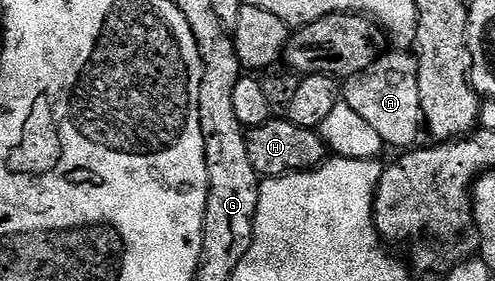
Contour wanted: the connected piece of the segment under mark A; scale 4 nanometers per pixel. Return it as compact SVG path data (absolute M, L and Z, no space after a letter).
M410 52L383 53L364 72L356 72L344 82L344 101L350 105L352 112L364 116L376 132L380 132L383 143L389 147L402 146L410 148L415 145L418 133L423 133L424 119L420 102L420 76L418 60Z

